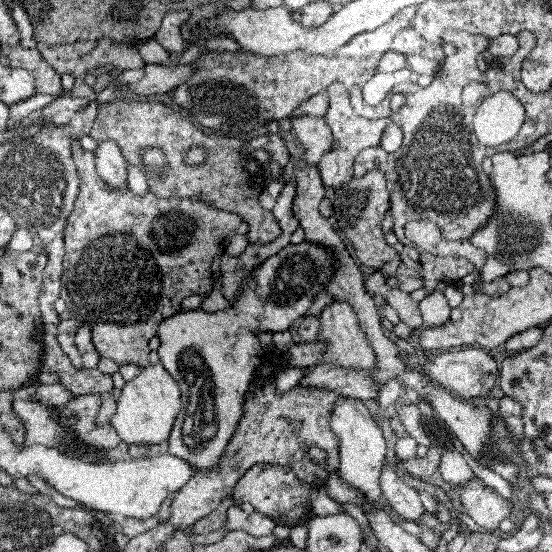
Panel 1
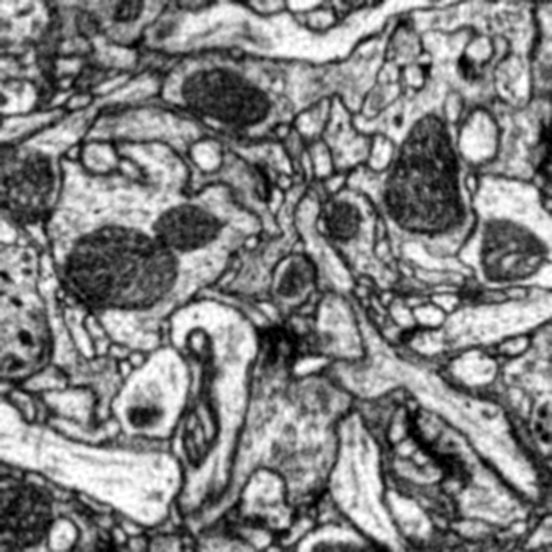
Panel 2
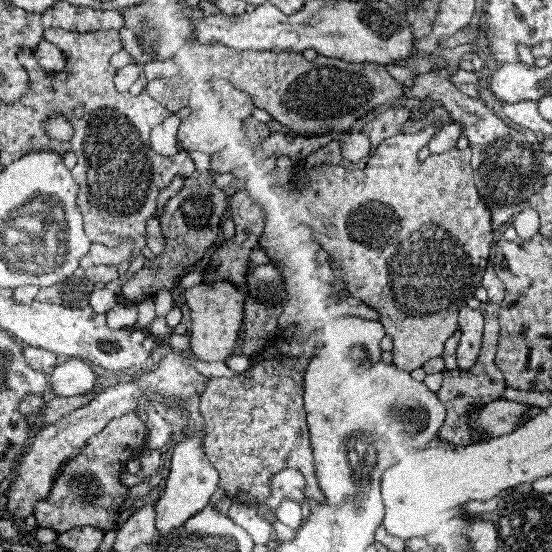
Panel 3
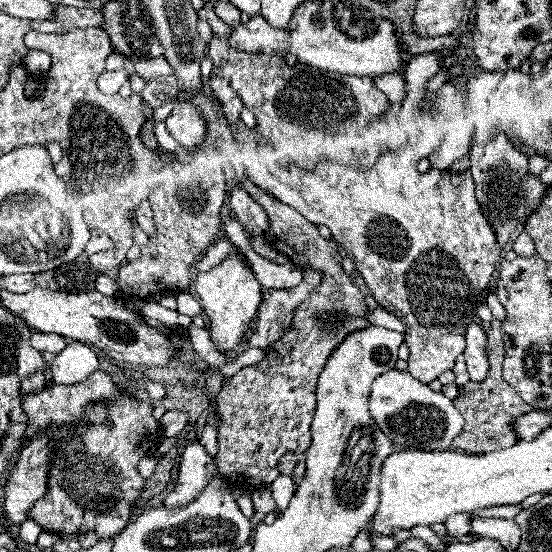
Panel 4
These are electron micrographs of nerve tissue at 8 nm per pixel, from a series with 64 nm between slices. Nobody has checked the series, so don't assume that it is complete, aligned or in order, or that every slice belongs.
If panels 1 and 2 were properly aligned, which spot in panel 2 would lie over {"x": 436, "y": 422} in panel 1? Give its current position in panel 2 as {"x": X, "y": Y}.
{"x": 436, "y": 423}

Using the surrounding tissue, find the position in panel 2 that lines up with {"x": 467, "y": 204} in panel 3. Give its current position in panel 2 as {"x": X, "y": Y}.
{"x": 65, "y": 212}

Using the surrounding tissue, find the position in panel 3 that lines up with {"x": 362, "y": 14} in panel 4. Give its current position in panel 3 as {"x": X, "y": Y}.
{"x": 390, "y": 10}

